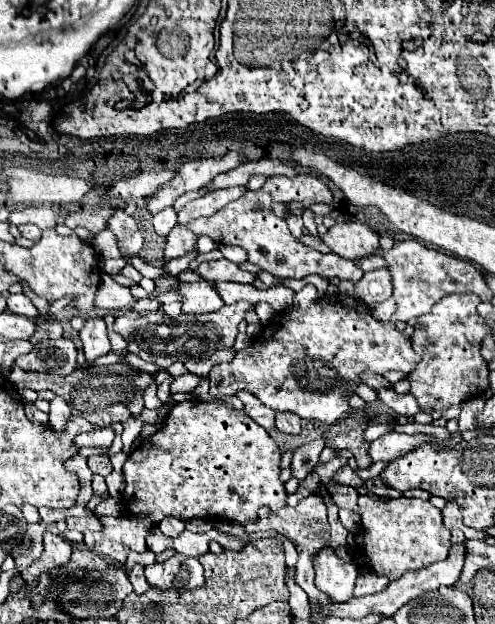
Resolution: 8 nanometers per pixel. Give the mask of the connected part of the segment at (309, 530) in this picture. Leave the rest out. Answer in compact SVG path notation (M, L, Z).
M308 496L304 498L296 508L290 508L290 506L284 506L282 512L278 514L270 514L270 512L262 512L262 518L254 524L244 524L246 532L258 532L258 530L274 530L278 532L280 536L288 538L296 550L298 550L298 566L296 566L296 582L298 586L308 594L310 602L316 604L316 602L322 602L322 600L328 600L328 596L322 596L318 592L318 588L314 586L314 566L312 566L312 560L314 556L328 546L328 540L330 540L330 522L328 522L328 516L326 516L326 506L322 502L320 496Z

